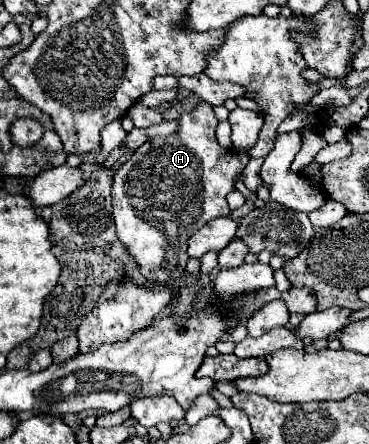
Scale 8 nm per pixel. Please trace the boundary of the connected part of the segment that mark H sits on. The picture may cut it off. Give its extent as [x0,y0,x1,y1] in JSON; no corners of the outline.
[114,103,248,285]

